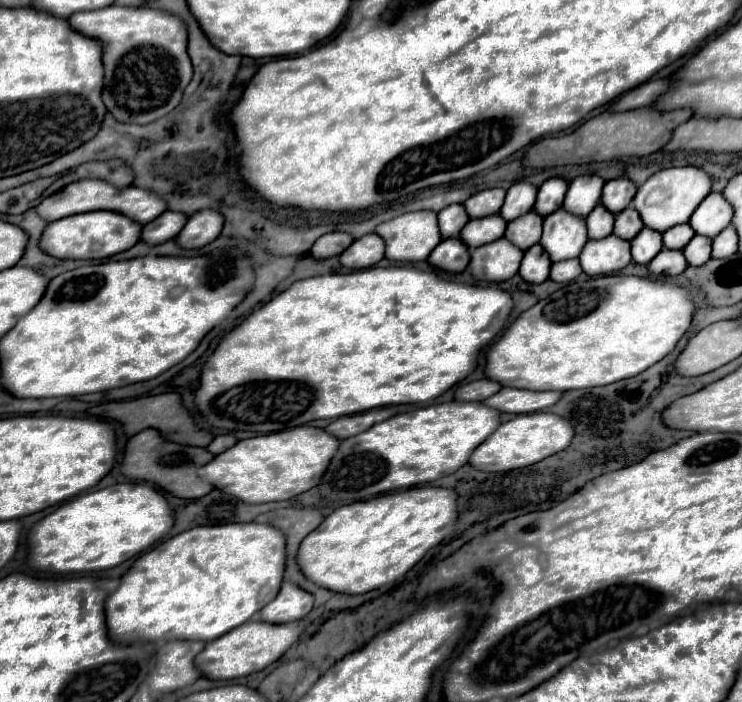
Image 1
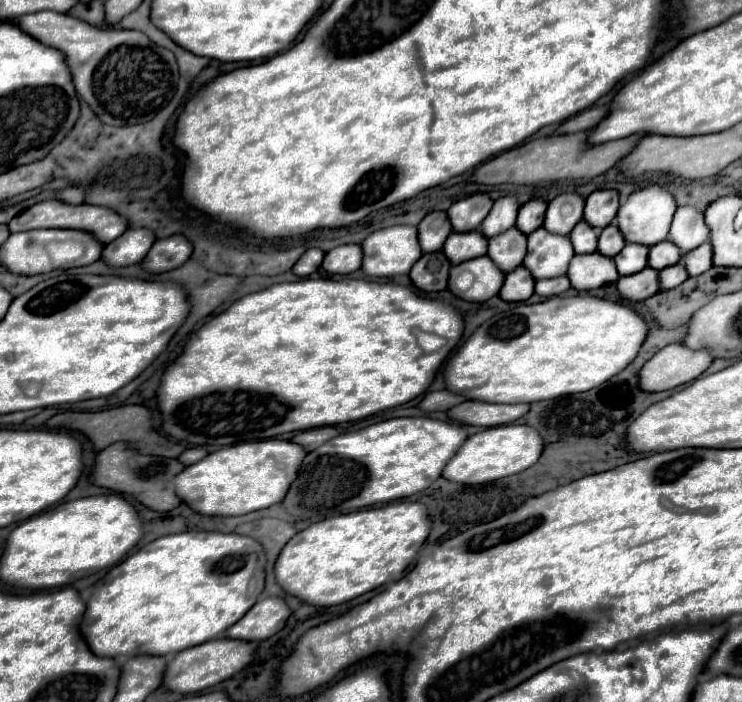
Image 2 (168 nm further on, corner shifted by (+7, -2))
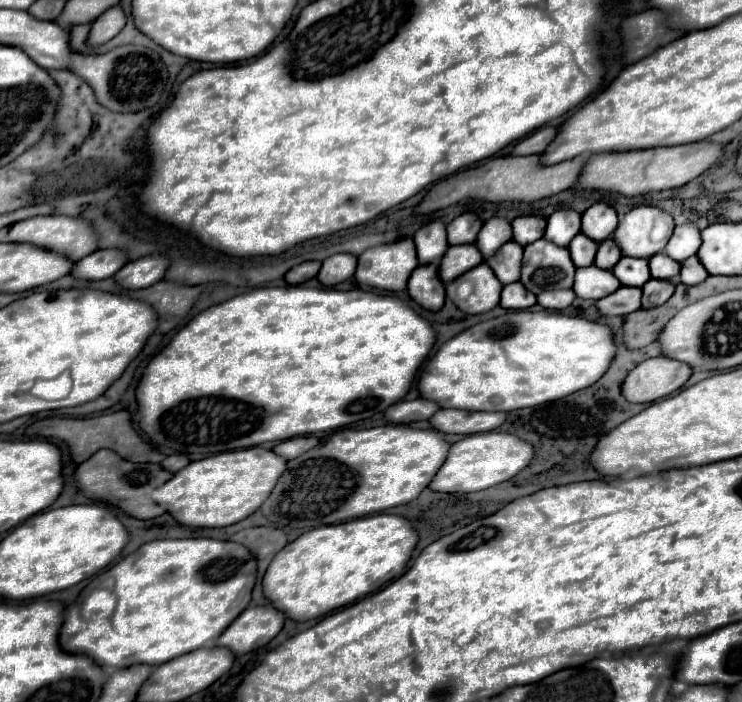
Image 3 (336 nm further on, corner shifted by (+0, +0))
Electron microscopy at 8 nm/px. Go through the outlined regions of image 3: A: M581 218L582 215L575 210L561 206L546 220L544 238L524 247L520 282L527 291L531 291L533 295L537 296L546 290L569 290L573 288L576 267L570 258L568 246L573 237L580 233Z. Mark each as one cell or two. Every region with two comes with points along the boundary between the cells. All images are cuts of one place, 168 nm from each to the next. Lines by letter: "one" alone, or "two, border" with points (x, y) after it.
A: two, border (543, 238), (554, 242), (558, 246), (567, 248)

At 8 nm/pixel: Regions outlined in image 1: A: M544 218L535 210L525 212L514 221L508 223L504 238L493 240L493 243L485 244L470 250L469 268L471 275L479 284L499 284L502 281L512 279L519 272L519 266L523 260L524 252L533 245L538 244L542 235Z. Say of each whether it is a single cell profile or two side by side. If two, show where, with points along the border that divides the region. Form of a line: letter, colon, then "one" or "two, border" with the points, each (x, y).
A: two, border (503, 238), (507, 238), (524, 251)

